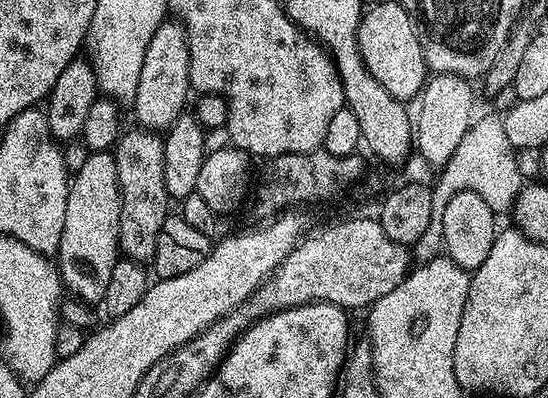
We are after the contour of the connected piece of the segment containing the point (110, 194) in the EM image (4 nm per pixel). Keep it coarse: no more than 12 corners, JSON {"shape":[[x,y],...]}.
{"shape":[[109,151],[72,172],[55,254],[61,282],[100,304],[119,258]]}

